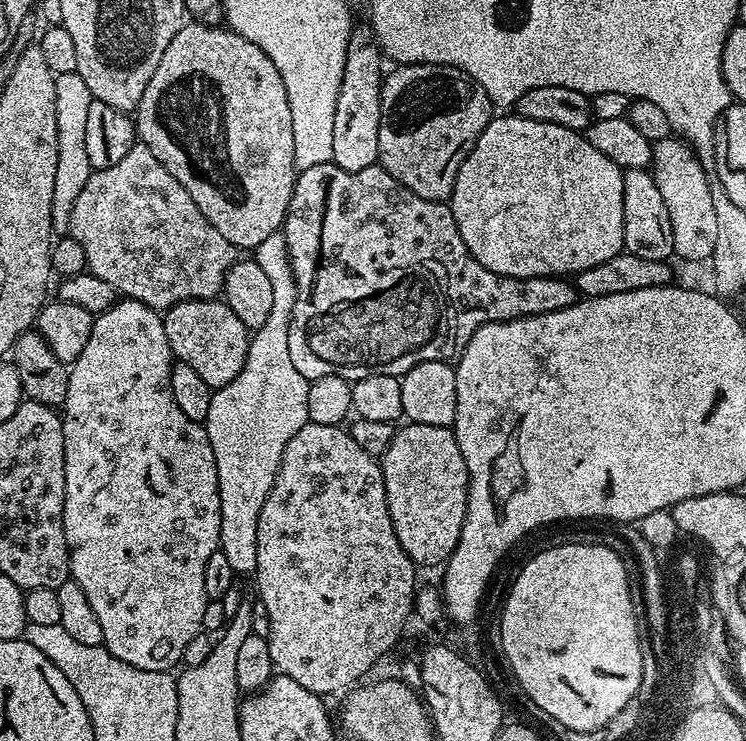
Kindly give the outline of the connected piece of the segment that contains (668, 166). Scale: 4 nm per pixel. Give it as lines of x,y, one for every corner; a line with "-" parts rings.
679,139
655,141
652,145
650,171
654,182
666,202
666,211
670,213
670,230
674,234
674,253
684,260
707,261
714,254
714,242
718,235
718,217
714,215
714,198
710,198
708,185
709,173
700,165
701,157
694,151
693,145

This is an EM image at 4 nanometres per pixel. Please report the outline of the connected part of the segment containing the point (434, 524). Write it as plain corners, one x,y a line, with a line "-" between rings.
411,422
393,435
390,446
382,457
385,478
386,502
390,510
390,518
394,522
394,534
398,534
398,542
402,550
417,566
423,564
443,565
458,546
458,538
462,534
462,526
468,509
468,471
462,458
462,450
456,441
456,433
452,428
442,426
426,426

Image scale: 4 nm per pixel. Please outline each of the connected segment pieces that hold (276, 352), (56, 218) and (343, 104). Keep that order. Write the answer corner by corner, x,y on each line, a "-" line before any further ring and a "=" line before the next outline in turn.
277,234
266,238
266,242
262,242
254,249
254,259
258,262
258,266
262,266
262,271
266,274
266,279
270,281
270,286
274,293
274,303
270,309
270,315
266,322
258,329
251,333
248,342
248,353
246,354
246,362
244,369
238,374
238,378
234,378
234,382
226,382
226,386
215,389
210,398
210,410
206,414
206,418
202,421
205,430
208,431
208,441
214,450
214,462
218,466
218,490
220,491
220,546
219,551
224,552
224,560
232,568
241,568
248,574
256,571
256,551
258,550
258,514
262,514
262,506
266,502
266,498
270,494
271,487
274,486
275,476
279,472
279,464
282,462
283,452
286,450
287,443
293,438
294,434
309,421
308,411
306,410
306,394
308,393
309,380
302,378
302,374
298,374
298,370
294,370
294,361
290,358
290,322
294,314
294,302
296,301
296,279
294,278
294,270
292,263
288,257
288,247
286,246
286,238
283,234
=
76,71
56,76
54,118
58,122
58,170
54,174
54,199
46,205
47,219
52,221
52,230
56,234
68,232
74,202
78,202
78,194
82,194
82,186
86,186
94,170
90,166
90,158
86,158
86,117
90,111
91,101
90,86
82,82
=
355,43
349,49
343,68
342,86
339,87
338,102
335,103
331,161
348,173
357,173
358,170
364,170
379,161
378,126
381,125
381,86
384,69
382,70
380,64
380,60
382,61
380,50
375,45
369,44

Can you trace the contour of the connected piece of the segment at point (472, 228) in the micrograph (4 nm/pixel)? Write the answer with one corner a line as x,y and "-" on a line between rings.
496,114
486,126
486,130
478,134
478,142
474,142
474,150
470,150
466,162
462,162
458,170
458,178
454,182
454,190
450,197
450,207
454,214
454,222
458,226
458,234
462,234
462,242
466,242
470,254
479,264
486,266
486,270
499,276
513,276
514,278
534,278
535,276
572,278
582,270
590,270
590,266
610,262
610,258
624,251
623,197
624,172
610,158
606,158
601,151
596,150
584,134
550,122
534,122
525,116

